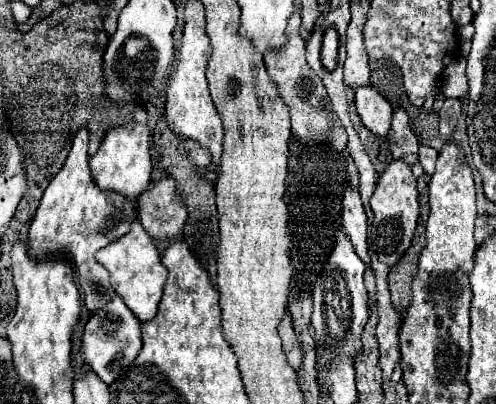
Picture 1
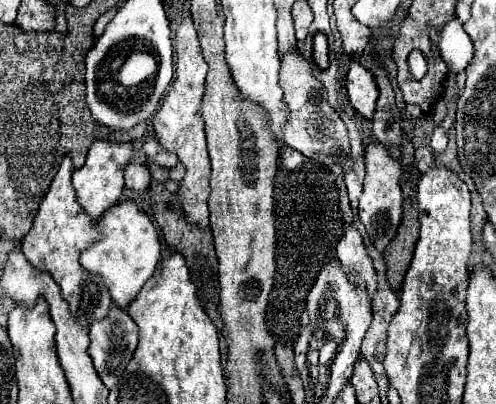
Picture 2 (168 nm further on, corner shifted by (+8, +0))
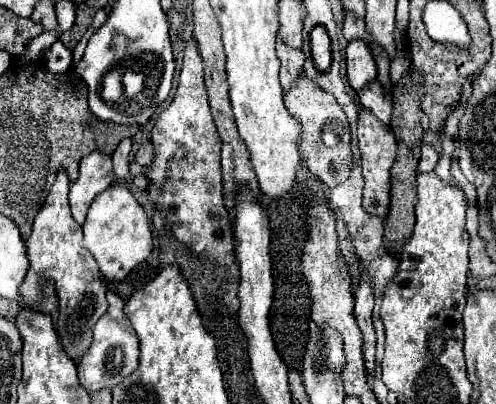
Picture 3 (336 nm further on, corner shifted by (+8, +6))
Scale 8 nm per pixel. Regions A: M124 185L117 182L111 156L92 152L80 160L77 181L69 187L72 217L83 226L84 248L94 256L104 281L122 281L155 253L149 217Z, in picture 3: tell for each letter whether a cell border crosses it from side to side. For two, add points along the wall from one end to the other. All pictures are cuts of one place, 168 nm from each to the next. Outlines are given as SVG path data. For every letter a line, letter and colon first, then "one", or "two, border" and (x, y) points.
A: two, border (117, 182), (104, 188), (91, 201), (83, 226)

